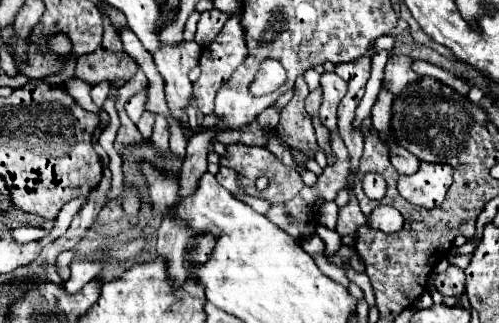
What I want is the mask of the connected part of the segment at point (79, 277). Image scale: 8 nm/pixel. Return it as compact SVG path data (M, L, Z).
M91 259L73 261L71 263L71 277L67 281L67 291L77 293L85 283L89 283L101 271L103 271L103 261L91 261Z

